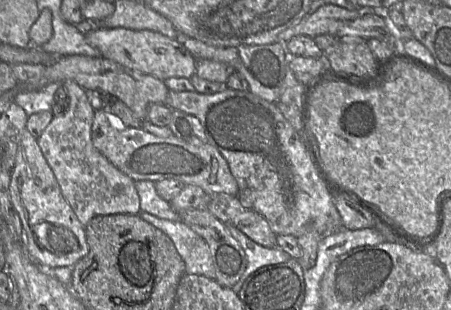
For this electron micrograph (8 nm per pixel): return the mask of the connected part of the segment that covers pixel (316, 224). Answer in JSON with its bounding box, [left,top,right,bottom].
[167,88,342,236]

